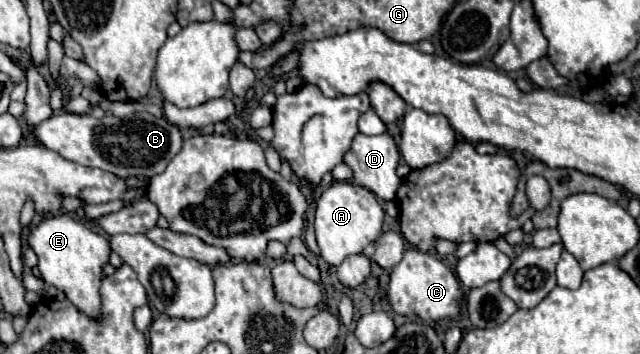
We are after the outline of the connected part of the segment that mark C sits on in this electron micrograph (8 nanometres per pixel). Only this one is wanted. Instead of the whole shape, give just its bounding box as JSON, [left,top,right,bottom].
[388,250,462,320]

